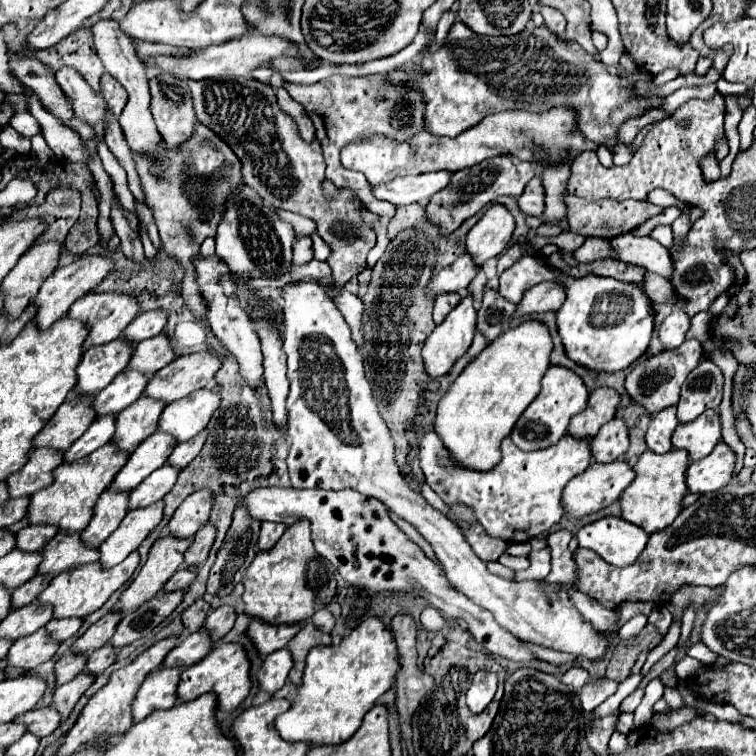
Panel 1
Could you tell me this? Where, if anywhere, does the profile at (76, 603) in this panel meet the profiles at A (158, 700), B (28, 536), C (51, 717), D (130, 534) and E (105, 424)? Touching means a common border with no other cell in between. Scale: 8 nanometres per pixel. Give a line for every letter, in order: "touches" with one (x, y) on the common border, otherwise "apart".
A: apart
B: apart
C: apart
D: touches (117, 563)
E: apart

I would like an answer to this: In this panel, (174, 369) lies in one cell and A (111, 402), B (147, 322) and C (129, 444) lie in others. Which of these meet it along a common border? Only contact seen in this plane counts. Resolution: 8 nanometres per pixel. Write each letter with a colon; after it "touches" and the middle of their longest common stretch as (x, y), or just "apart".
A: touches (144, 386)
B: apart
C: touches (154, 398)

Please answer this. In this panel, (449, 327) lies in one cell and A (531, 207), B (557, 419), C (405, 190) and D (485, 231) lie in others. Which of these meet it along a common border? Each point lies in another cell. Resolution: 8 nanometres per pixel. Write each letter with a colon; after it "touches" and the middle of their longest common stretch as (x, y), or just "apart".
A: apart
B: apart
C: apart
D: apart

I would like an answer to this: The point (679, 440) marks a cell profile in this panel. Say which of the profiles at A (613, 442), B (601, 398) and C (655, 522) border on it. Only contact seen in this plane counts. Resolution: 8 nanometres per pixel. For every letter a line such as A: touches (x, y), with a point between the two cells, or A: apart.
A: apart
B: apart
C: touches (685, 450)

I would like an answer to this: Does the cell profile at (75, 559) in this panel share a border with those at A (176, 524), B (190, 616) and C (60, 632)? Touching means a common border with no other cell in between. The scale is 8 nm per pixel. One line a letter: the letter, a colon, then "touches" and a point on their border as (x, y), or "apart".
A: apart
B: apart
C: apart

